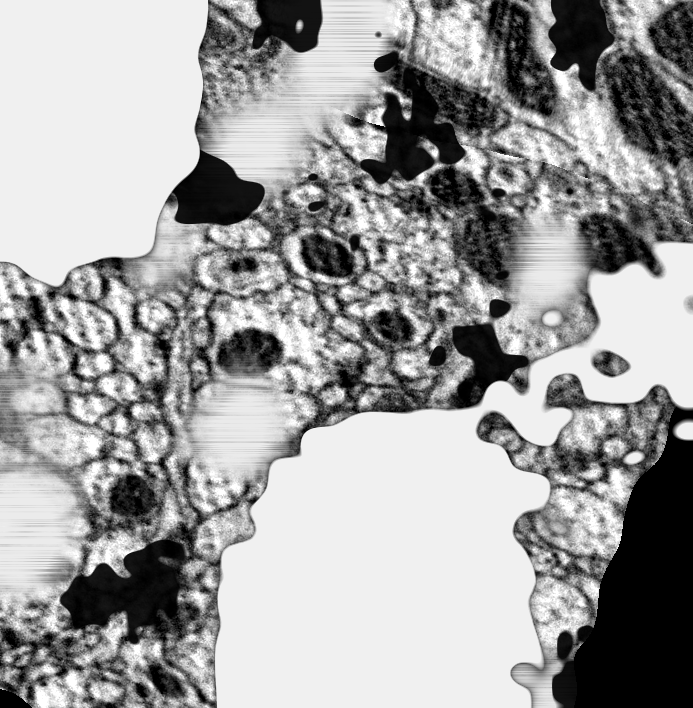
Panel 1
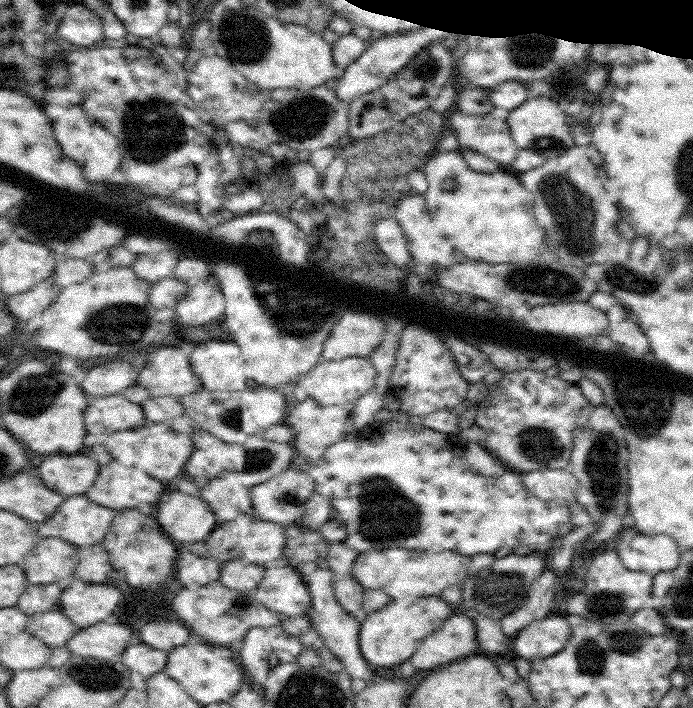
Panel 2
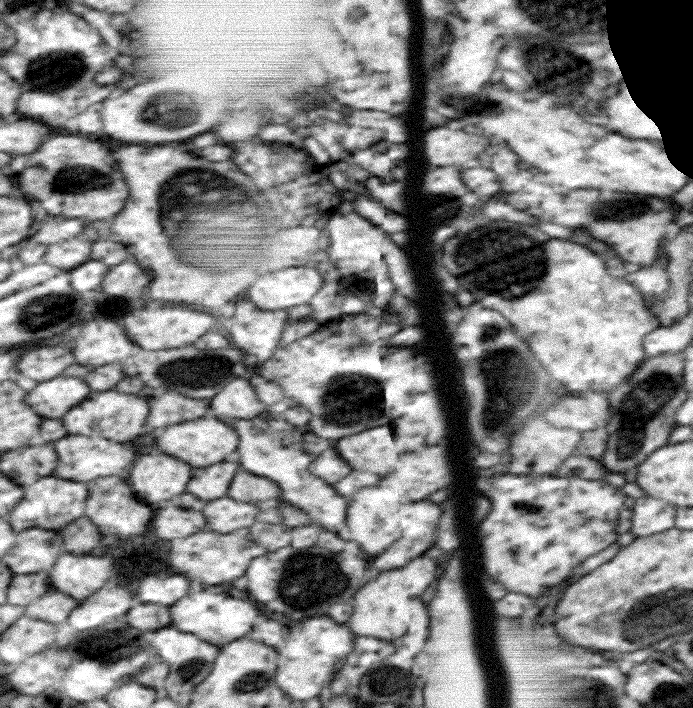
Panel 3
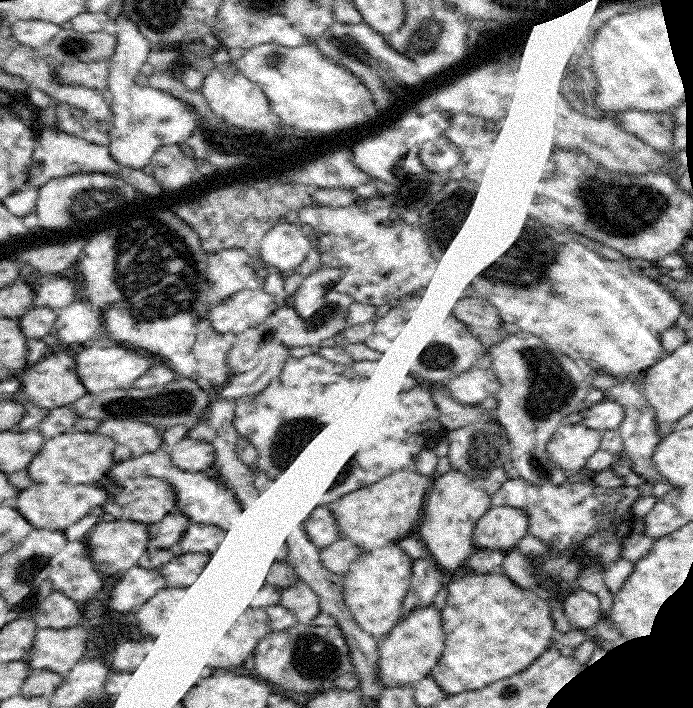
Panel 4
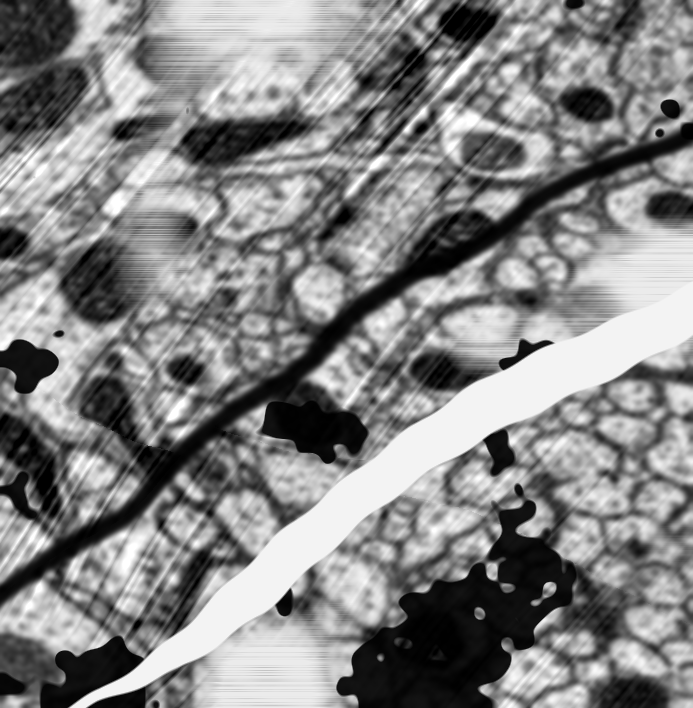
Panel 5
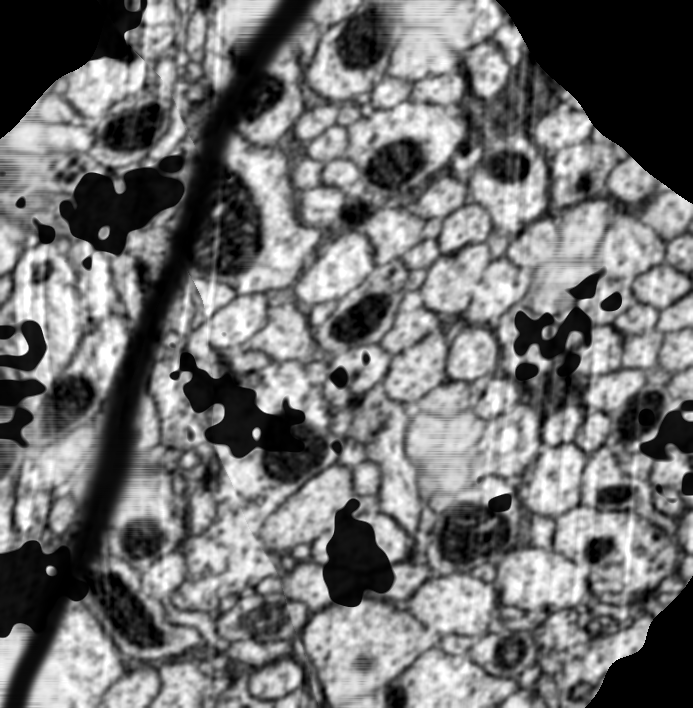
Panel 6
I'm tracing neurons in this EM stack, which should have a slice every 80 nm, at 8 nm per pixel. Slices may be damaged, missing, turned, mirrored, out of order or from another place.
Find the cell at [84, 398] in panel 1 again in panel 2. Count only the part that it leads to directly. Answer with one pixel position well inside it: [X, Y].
[243, 575]

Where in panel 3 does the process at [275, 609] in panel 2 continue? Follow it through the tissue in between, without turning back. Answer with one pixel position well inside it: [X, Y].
[245, 488]

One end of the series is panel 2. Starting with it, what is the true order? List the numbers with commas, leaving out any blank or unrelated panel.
2, 6, 3, 5, 4, 1

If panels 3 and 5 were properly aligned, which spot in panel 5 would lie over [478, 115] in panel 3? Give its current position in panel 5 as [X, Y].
[118, 141]

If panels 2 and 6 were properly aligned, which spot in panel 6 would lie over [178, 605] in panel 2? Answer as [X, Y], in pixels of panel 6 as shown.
[531, 415]

